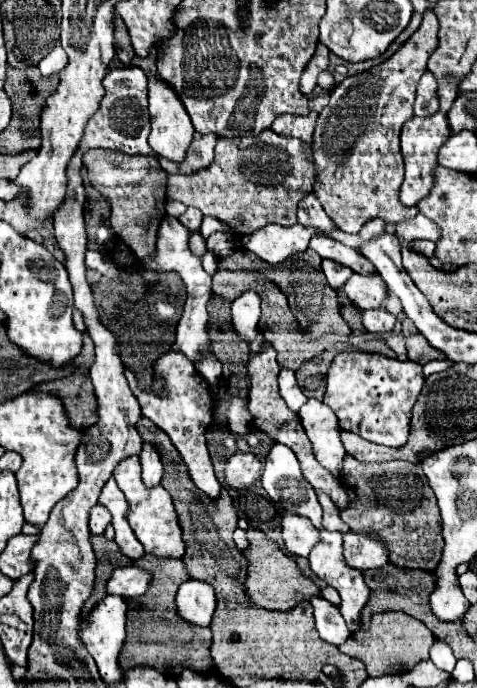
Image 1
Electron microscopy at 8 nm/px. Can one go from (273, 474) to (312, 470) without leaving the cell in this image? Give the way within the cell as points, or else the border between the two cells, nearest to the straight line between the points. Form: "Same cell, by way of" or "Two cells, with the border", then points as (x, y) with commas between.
Two cells, with the border (271, 442), (285, 444), (285, 446), (293, 449), (300, 462), (303, 476), (318, 493)

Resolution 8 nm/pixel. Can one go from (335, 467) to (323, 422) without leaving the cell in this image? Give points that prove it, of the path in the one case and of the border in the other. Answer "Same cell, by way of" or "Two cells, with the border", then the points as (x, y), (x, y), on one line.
Same cell, by way of (324, 445)

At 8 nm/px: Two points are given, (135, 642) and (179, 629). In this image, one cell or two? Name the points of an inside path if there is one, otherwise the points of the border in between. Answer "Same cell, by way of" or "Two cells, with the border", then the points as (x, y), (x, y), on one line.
Same cell, by way of (155, 635)

